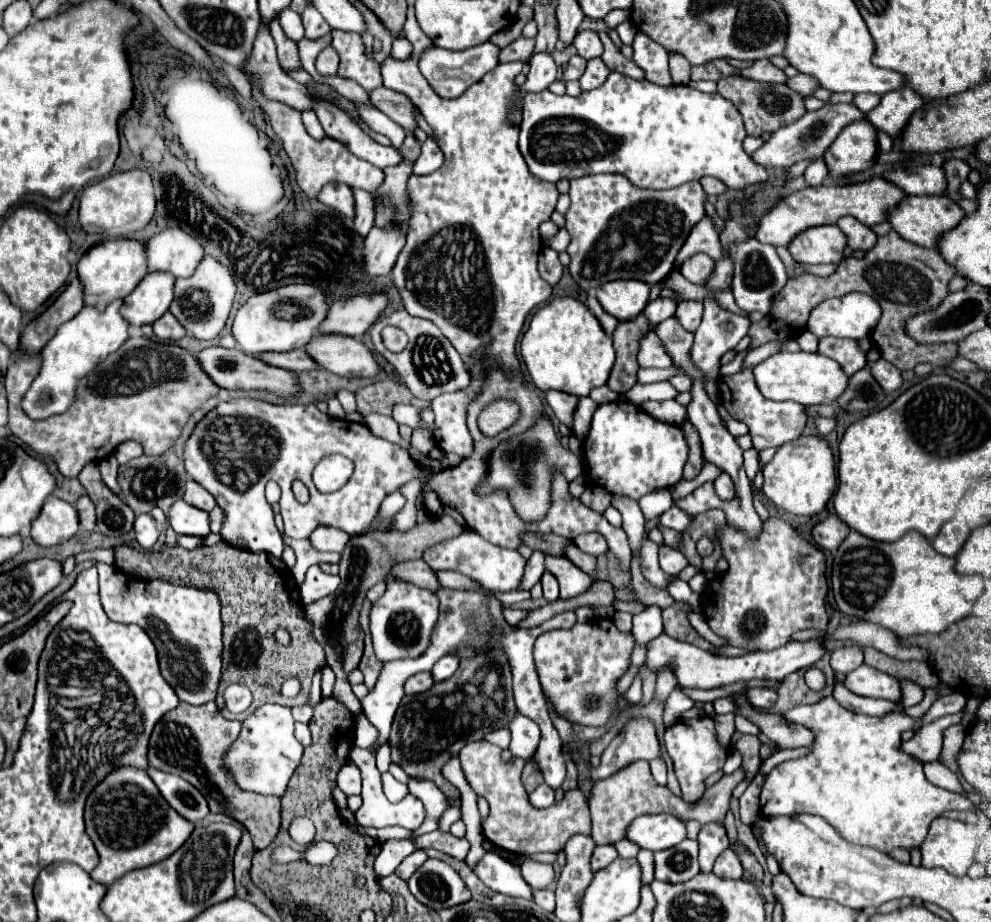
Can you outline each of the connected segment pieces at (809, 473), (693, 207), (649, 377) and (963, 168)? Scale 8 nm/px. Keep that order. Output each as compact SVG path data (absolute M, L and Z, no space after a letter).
M800 436L782 444L774 458L764 466L762 492L780 508L804 516L818 514L826 508L830 496L836 490L836 468L832 448L822 436Z
M596 174L570 180L570 198L572 204L566 212L566 230L572 236L568 246L572 260L568 268L576 284L588 292L612 280L640 280L652 286L668 278L690 228L704 214L706 194L700 182L688 182L672 190L646 190L634 186L624 174Z
M640 368L638 370L638 382L646 382L646 384L652 384L652 382L660 382L660 380L668 380L676 376L676 370L672 368L666 368L666 370L656 370L656 368Z
M959 159L946 161L943 169L948 182L947 194L953 201L958 201L961 198L959 194L960 185L968 179L971 169L965 161Z

